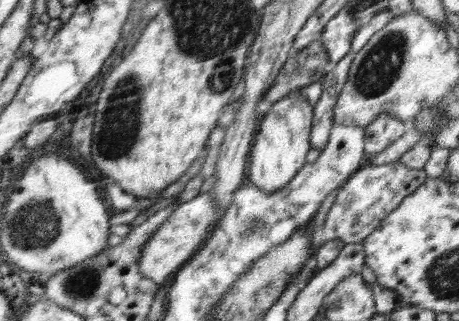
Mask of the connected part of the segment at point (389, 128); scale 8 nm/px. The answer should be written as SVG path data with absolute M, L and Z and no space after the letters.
M383 114L365 128L365 154L367 160L383 152L387 146L395 142L411 126L394 116Z

